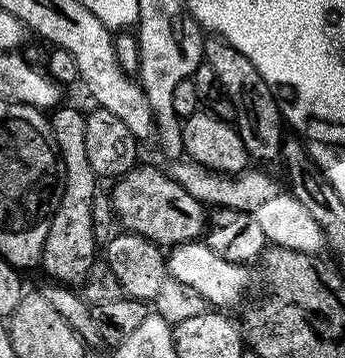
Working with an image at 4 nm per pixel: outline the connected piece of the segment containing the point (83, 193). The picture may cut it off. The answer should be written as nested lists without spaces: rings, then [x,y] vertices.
[[[64,106],[56,110],[55,122],[52,124],[54,138],[57,141],[60,161],[63,164],[63,191],[61,203],[54,212],[53,221],[46,235],[40,261],[43,271],[50,276],[50,280],[58,284],[67,284],[72,287],[82,284],[87,277],[89,267],[97,259],[97,246],[93,235],[92,201],[99,191],[99,178],[86,158],[85,146],[85,117],[71,106]]]

